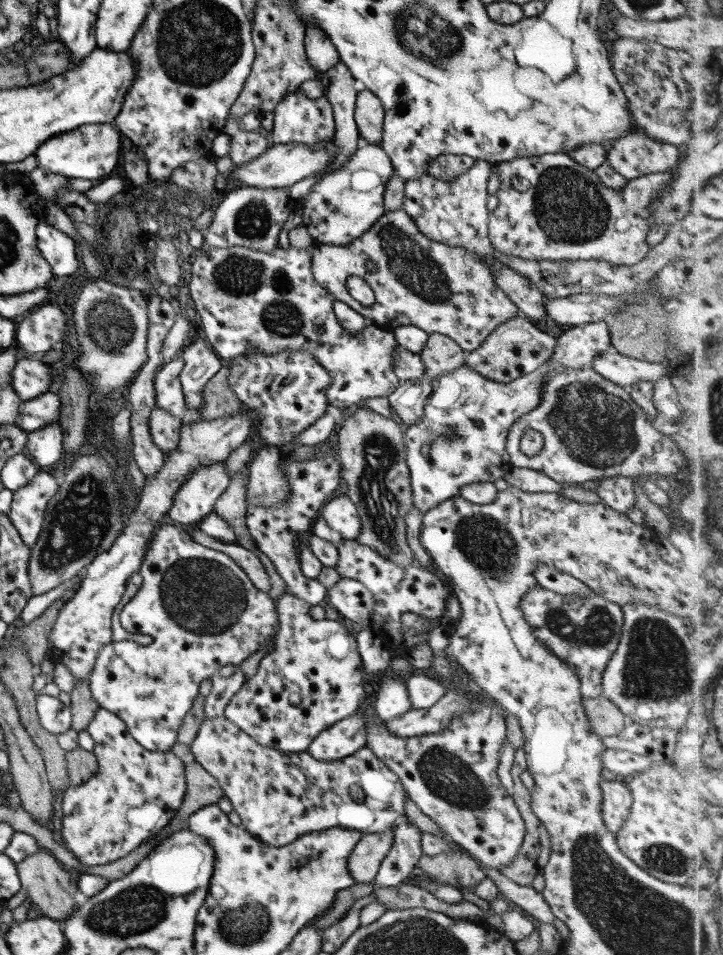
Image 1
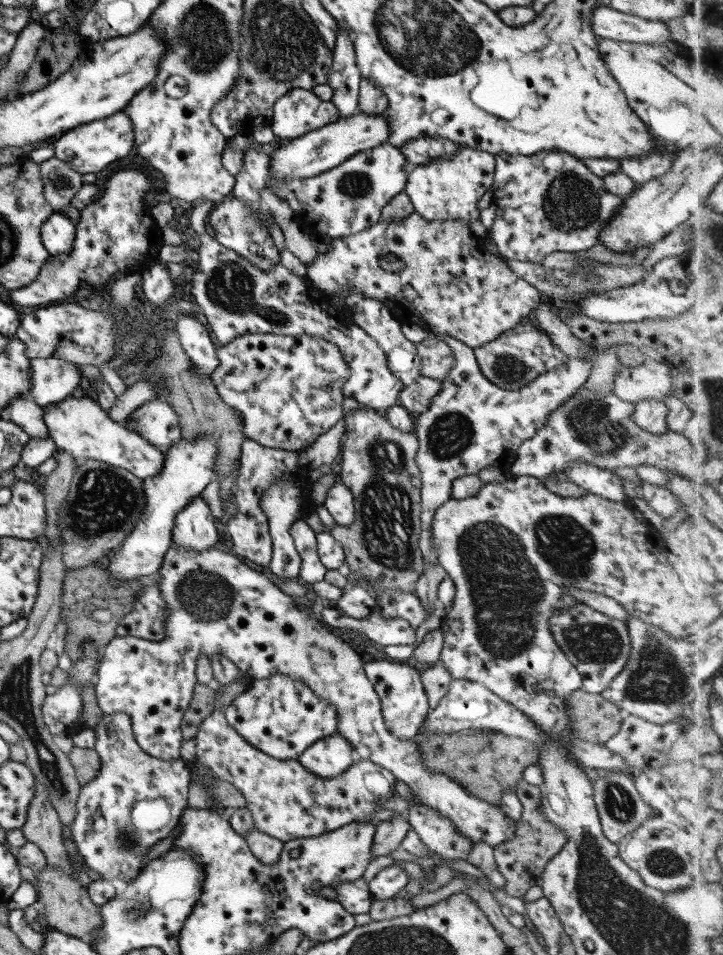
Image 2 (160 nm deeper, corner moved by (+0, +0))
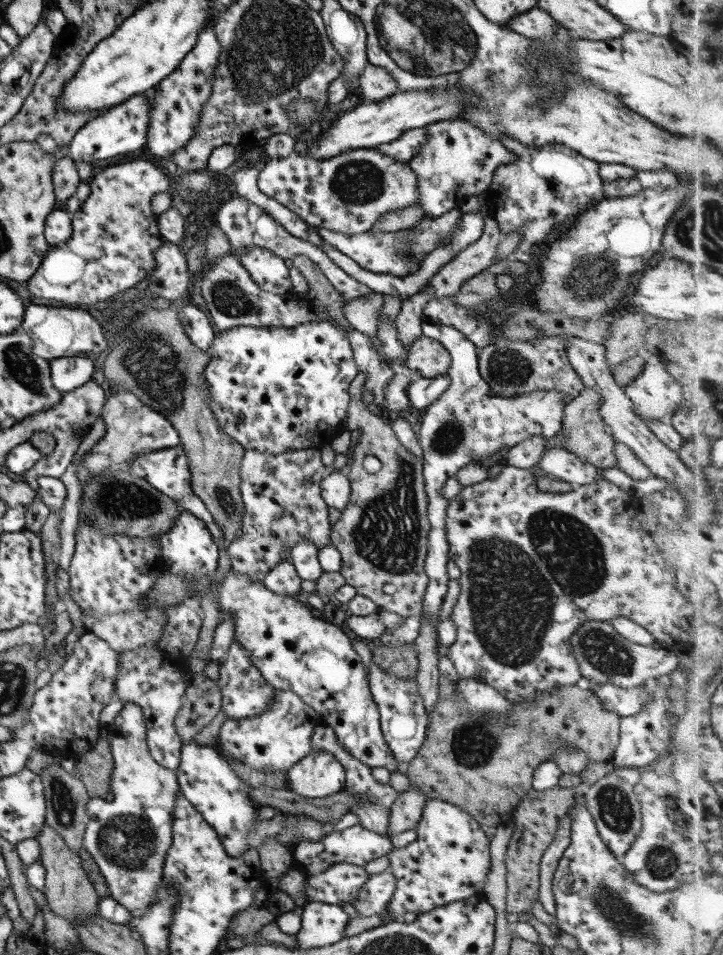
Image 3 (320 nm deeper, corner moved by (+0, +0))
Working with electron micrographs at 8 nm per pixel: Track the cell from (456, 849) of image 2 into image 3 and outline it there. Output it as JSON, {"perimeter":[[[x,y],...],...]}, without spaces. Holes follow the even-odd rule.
{"perimeter":[[[429,799],[426,801],[417,825],[414,828],[416,838],[404,847],[394,848],[386,854],[389,865],[386,870],[395,879],[394,891],[383,910],[387,921],[402,920],[405,912],[423,914],[433,910],[436,906],[449,904],[457,900],[463,900],[470,896],[482,895],[481,890],[485,886],[487,872],[489,872],[489,841],[486,830],[483,829],[474,818],[463,811],[461,807],[455,806],[450,800]]]}

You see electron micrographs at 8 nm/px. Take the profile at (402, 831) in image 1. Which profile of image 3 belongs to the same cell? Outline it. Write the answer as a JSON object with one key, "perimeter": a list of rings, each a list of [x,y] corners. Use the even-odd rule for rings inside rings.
{"perimeter":[[[388,870],[368,875],[358,890],[357,898],[352,902],[356,916],[367,918],[382,913],[393,894],[395,879]]]}

